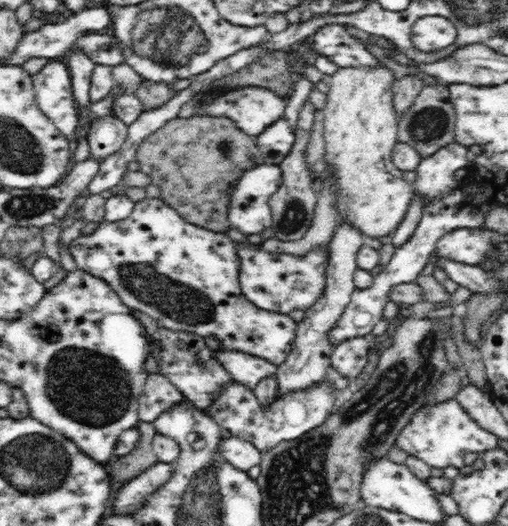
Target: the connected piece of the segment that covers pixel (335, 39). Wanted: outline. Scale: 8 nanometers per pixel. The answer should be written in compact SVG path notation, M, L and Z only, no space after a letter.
M328 24L314 33L313 56L328 57L339 67L376 68L380 62L361 43L350 35L343 26Z

